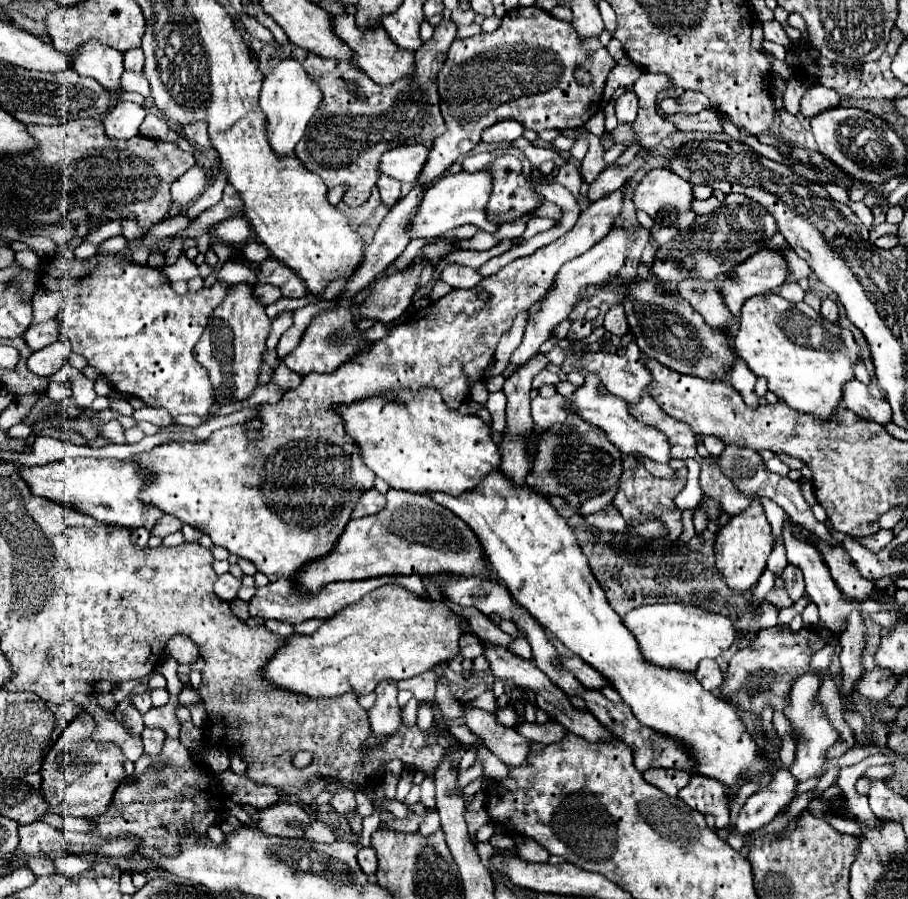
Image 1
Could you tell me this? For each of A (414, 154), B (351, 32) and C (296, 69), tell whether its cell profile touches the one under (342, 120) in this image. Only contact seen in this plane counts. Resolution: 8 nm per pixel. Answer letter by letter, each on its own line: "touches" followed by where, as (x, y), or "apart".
A: touches (398, 146)
B: touches (394, 82)
C: touches (313, 113)

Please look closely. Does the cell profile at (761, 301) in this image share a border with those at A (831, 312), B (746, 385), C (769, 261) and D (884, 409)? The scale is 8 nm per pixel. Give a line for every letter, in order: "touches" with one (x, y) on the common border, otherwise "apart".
A: touches (827, 320)
B: touches (746, 365)
C: touches (747, 299)
D: touches (842, 390)

